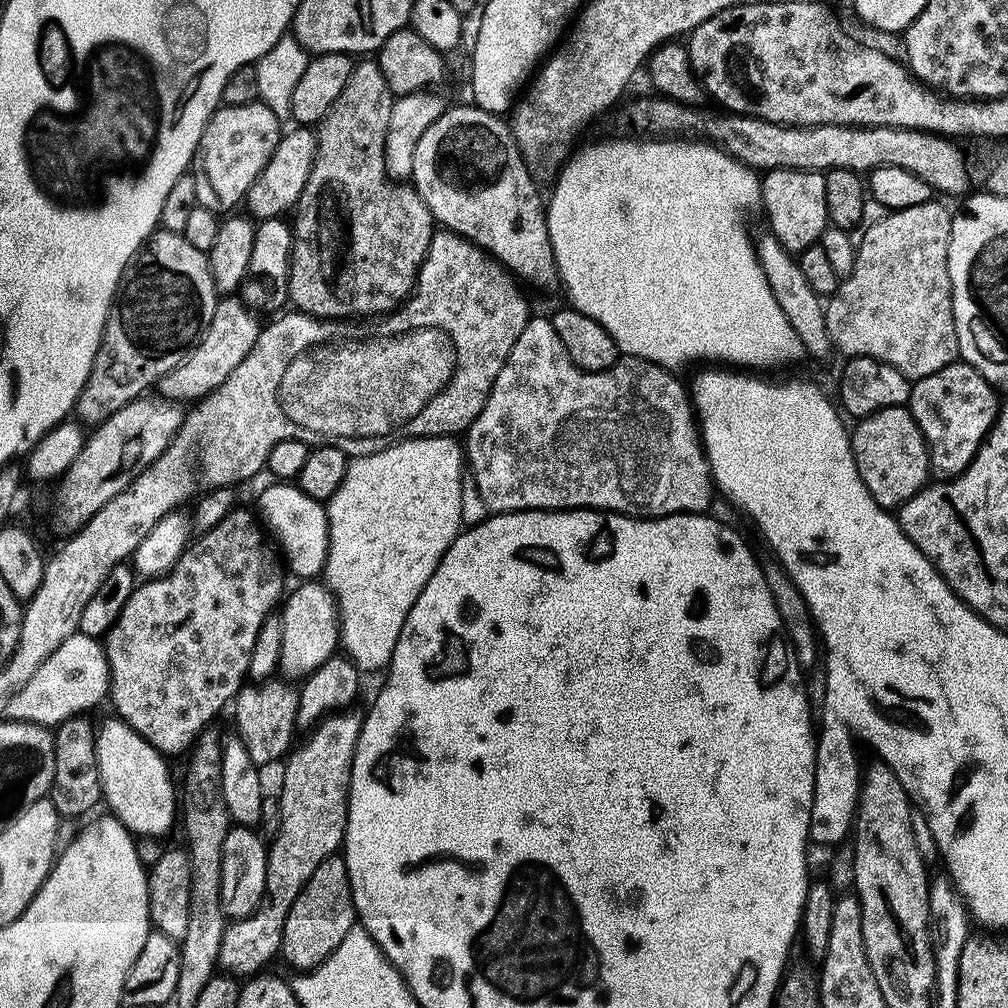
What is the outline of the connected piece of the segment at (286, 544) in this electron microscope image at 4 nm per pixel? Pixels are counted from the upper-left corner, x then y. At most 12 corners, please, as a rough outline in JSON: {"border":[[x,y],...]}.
{"border":[[295,483],[260,492],[258,516],[291,575],[328,557],[328,514]]}

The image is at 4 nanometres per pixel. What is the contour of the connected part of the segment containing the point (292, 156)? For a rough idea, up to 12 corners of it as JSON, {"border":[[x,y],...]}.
{"border":[[315,131],[281,135],[248,191],[257,221],[291,213],[316,157]]}

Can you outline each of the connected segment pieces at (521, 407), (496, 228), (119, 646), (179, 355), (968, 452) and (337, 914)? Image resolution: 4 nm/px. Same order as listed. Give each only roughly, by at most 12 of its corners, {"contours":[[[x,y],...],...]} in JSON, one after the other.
{"contours":[[[533,315],[466,433],[489,513],[707,513],[687,387]],[[445,107],[410,184],[441,227],[557,287],[546,204],[503,115]],[[236,506],[102,640],[110,704],[165,757],[244,687],[285,595]],[[153,232],[120,277],[75,415],[95,426],[196,347],[206,253]],[[963,362],[913,383],[906,407],[937,481],[967,470],[1001,403]],[[343,855],[294,898],[279,955],[312,972],[357,927]]]}

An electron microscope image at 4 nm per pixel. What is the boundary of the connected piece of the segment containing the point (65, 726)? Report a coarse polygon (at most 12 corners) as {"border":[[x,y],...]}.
{"border":[[83,715],[54,735],[50,799],[64,818],[102,800],[97,729]]}

